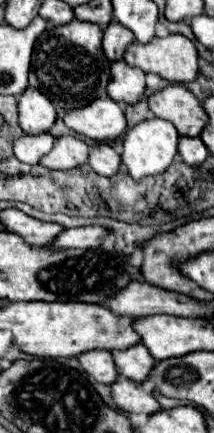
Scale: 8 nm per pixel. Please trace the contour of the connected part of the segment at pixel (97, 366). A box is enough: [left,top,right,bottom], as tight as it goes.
[78,349,118,385]

